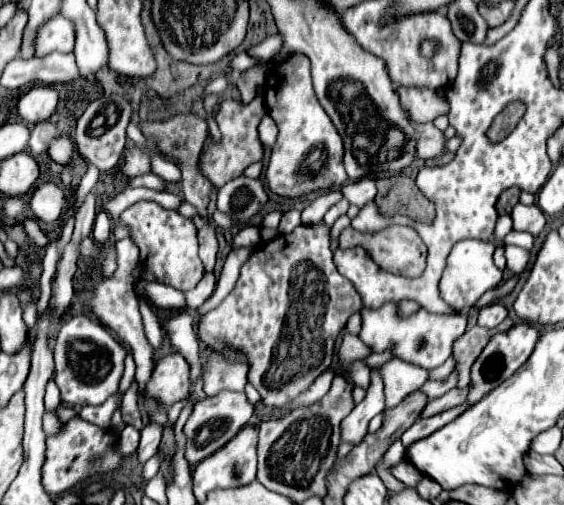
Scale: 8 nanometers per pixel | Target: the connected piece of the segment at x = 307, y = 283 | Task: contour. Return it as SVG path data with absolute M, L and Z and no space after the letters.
M325 223L301 225L289 235L279 235L273 241L259 245L251 259L241 267L233 291L215 309L201 317L199 339L227 361L245 363L249 367L247 379L259 391L261 401L269 409L279 409L305 393L309 385L333 365L335 339L345 329L349 317L359 313L361 307L361 295L335 267L330 249L330 229Z

